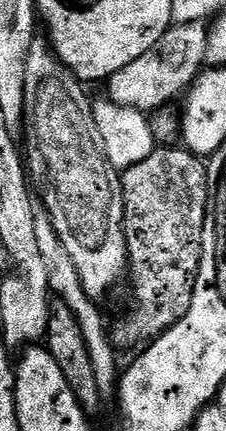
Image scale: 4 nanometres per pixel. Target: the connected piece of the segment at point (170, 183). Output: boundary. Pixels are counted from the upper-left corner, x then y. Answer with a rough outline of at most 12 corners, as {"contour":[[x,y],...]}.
{"contour":[[157,146],[120,177],[137,305],[118,349],[191,310],[206,161]]}

